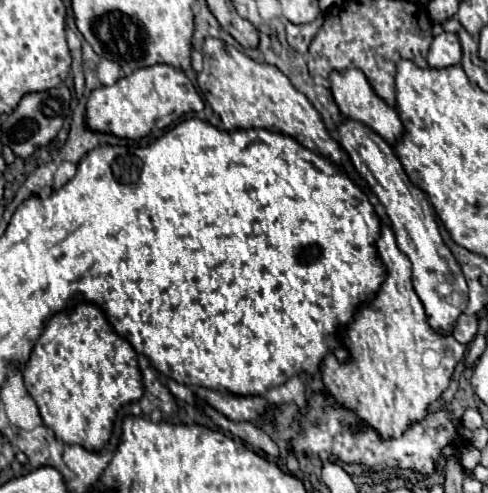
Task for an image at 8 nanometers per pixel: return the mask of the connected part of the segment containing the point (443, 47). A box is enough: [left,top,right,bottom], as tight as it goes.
[427,33,461,69]

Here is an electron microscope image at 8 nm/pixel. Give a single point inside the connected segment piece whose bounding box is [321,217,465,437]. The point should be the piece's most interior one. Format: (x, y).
(396, 368)

